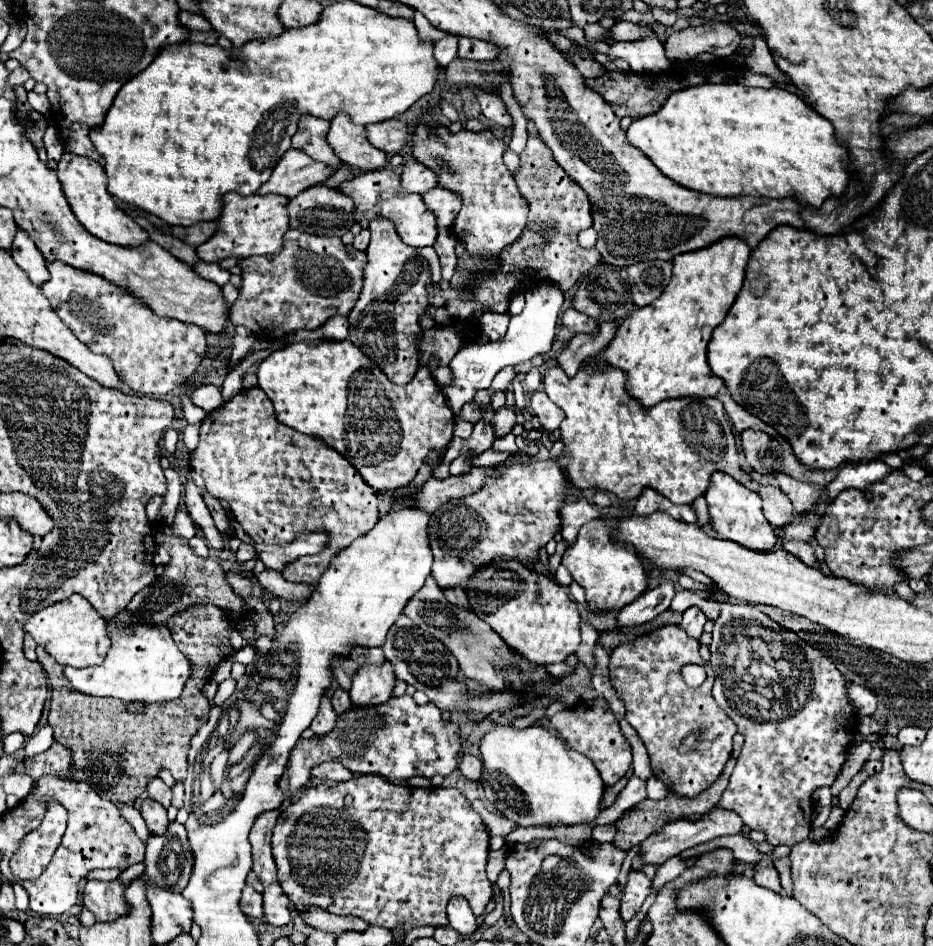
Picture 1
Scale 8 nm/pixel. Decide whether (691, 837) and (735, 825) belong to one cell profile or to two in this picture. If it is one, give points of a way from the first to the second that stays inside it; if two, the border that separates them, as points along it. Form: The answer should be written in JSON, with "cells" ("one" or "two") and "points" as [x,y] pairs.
{"cells":"one","points":[[692,838]]}

